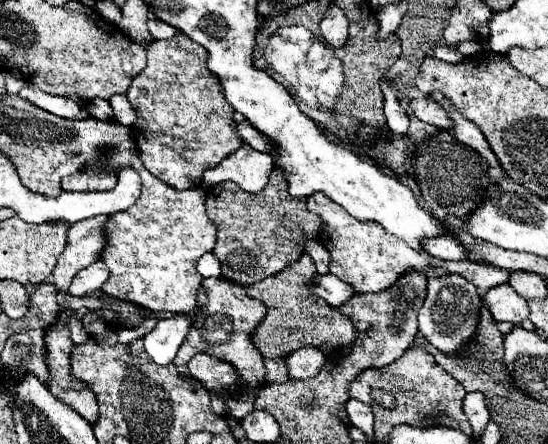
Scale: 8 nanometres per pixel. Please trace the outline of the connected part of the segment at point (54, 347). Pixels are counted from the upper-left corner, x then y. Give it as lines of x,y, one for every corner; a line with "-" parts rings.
61,311
61,321
45,329
45,365
49,367
47,387
63,403
71,405
79,415
83,415
83,419
93,423
99,415
97,399
93,397
93,391
89,391
69,373
69,355
73,341
69,339
69,327
65,327
65,319
67,313

